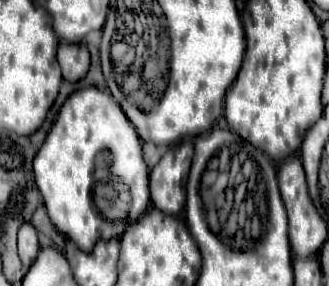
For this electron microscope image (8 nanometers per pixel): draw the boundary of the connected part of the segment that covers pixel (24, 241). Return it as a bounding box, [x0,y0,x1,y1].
[19,222,39,270]

